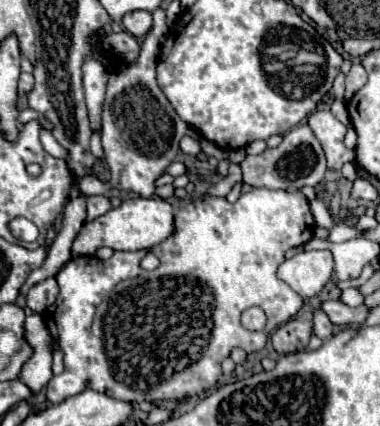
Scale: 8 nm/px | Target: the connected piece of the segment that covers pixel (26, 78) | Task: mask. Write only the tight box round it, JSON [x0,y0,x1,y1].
[18,72,34,108]

